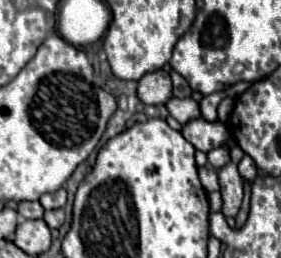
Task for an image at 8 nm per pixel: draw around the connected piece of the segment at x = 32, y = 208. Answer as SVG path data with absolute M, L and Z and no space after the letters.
M21 201L17 209L25 219L41 219L43 217L43 207L39 201Z

